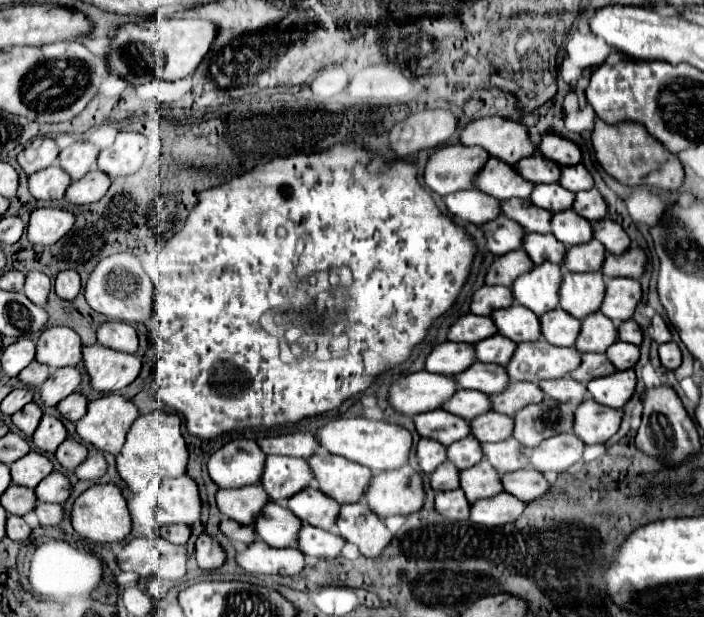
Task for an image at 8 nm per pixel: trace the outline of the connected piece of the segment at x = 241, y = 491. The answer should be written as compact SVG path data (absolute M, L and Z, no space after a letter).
M251 484L233 490L219 490L215 494L215 500L221 514L243 524L255 522L261 508L269 502L267 492L263 490L261 484Z

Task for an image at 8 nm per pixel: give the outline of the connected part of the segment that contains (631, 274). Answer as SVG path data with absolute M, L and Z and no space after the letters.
M637 246L627 248L623 254L607 254L601 266L605 278L627 276L627 278L641 278L645 266L645 254Z

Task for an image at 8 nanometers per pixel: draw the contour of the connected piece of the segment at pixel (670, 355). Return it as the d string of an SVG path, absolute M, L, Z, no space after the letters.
M675 342L661 344L659 346L659 358L667 370L677 370L681 366L681 350Z

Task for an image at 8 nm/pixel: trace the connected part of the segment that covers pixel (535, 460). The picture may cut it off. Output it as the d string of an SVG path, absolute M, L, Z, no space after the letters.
M559 434L531 448L531 466L539 472L565 472L581 460L583 442L575 434Z

